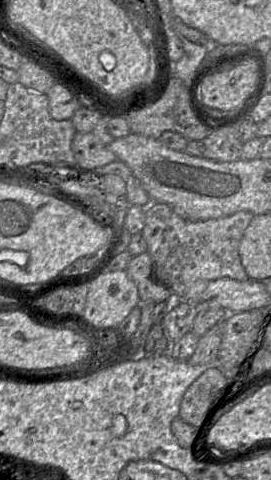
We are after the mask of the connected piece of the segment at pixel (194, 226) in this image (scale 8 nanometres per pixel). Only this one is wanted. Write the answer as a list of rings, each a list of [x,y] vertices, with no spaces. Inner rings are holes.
[[[151,202],[145,208],[141,234],[147,243],[147,252],[158,269],[158,279],[171,290],[173,299],[182,299],[197,280],[248,278],[240,260],[238,246],[253,215],[252,212],[242,210],[220,218],[189,221],[163,203]]]

